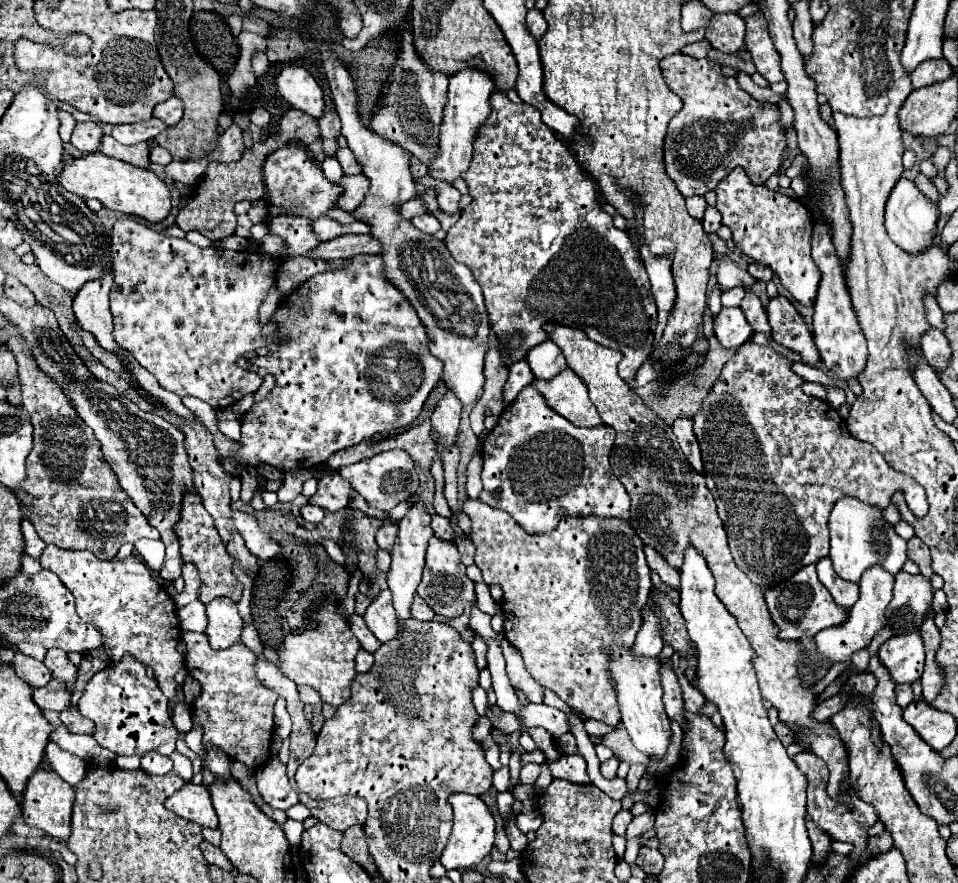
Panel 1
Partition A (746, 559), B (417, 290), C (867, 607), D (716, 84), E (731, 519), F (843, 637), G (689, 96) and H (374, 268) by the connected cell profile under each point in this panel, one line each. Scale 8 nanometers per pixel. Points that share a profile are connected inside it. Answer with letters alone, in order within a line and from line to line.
A E
B
C F
D G
H

